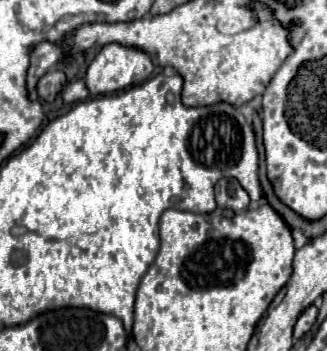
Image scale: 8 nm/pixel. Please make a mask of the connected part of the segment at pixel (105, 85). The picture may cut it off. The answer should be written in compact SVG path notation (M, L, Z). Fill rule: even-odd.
M106 44L90 62L84 82L92 96L110 94L144 82L154 66L146 52L120 44Z

